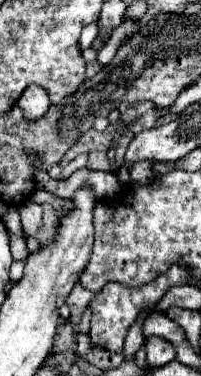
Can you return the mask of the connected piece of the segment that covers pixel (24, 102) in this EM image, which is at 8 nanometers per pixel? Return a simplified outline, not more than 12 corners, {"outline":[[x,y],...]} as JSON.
{"outline":[[29,85],[17,105],[27,119],[47,113],[51,101],[45,89]]}

